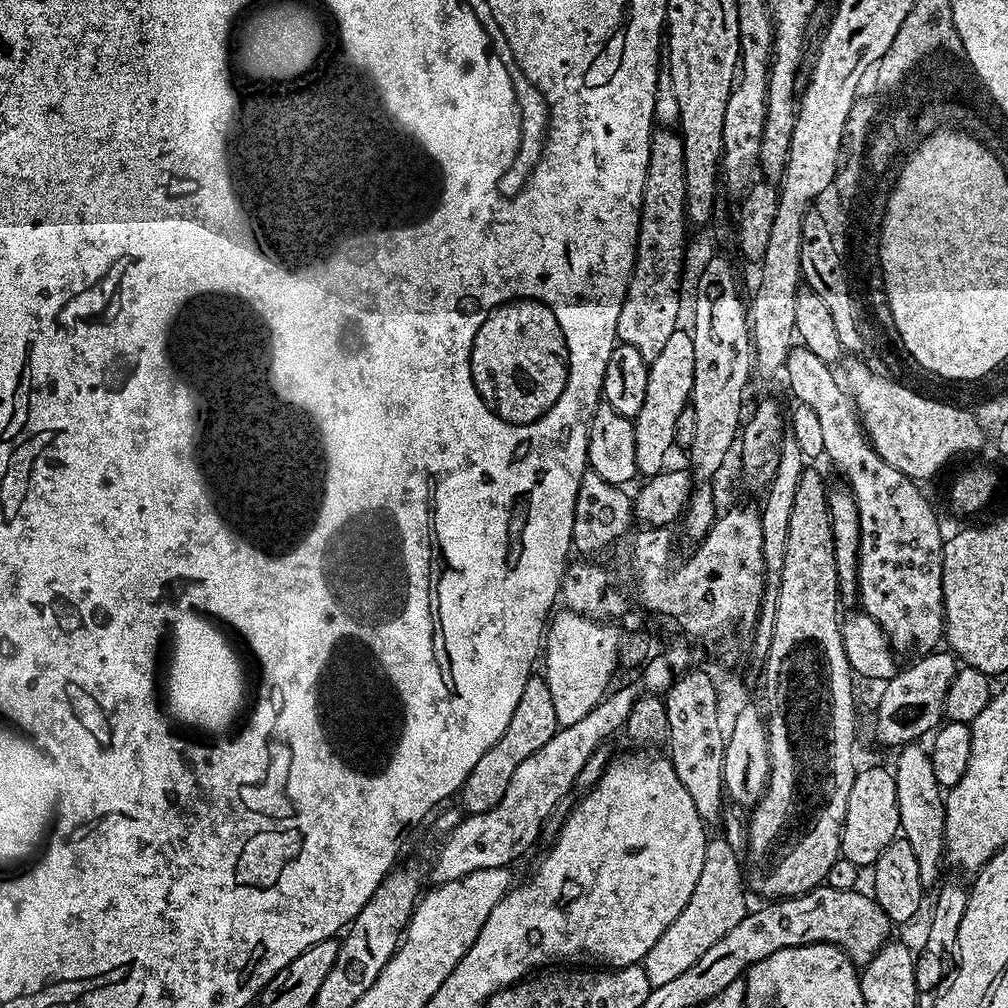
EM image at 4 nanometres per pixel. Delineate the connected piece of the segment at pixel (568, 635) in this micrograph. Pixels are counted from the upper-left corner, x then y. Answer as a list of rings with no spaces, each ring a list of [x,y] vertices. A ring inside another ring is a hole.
[[[567,608],[557,609],[552,614],[549,624],[547,625],[547,628],[546,628],[545,639],[544,639],[544,649],[542,652],[543,654],[542,664],[544,660],[545,668],[542,669],[542,675],[547,682],[548,688],[550,688],[550,696],[552,697],[553,703],[554,703],[555,718],[557,720],[557,723],[561,727],[572,725],[578,722],[578,720],[584,718],[584,716],[586,716],[588,712],[592,711],[594,707],[597,705],[597,703],[599,703],[604,698],[604,696],[607,695],[607,692],[609,691],[609,688],[611,687],[611,685],[609,686],[609,684],[612,680],[612,676],[616,668],[618,669],[619,648],[622,643],[622,636],[619,636],[617,630],[612,626],[615,626],[615,625],[612,625],[611,623],[608,623],[608,622],[593,620],[584,615],[581,615],[580,613],[576,613],[572,610],[569,610]]]

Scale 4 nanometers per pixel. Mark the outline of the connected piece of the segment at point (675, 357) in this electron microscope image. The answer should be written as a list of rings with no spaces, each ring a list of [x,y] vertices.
[[[677,330],[670,334],[658,358],[648,366],[646,400],[634,418],[634,458],[636,470],[641,477],[647,478],[665,471],[664,459],[668,451],[673,451],[676,443],[678,414],[689,407],[694,386],[694,342],[691,331]]]

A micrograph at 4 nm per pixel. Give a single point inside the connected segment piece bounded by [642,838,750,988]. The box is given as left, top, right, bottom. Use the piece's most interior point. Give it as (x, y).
(718, 903)

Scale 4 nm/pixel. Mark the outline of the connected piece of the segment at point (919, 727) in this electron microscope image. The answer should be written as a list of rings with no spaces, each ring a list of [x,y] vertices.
[[[933,650],[923,658],[913,659],[916,661],[909,668],[901,667],[883,685],[884,693],[876,704],[876,736],[891,750],[923,741],[923,736],[935,733],[945,719],[946,690],[950,688],[958,661],[951,651],[940,651]]]

